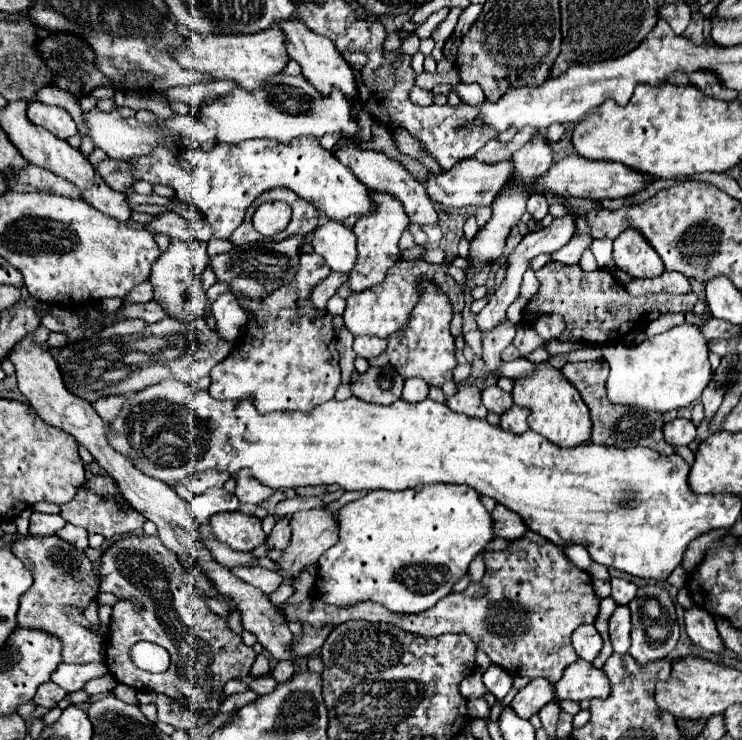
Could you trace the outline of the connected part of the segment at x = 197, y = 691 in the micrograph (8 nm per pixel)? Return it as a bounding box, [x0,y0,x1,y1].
[97,536,255,722]

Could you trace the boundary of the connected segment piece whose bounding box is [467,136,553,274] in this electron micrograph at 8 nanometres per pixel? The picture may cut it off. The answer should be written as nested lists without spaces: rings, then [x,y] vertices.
[[[537,136],[537,140],[531,140],[529,144],[525,144],[521,150],[517,150],[513,154],[513,164],[515,164],[515,170],[513,170],[513,176],[509,178],[509,184],[497,194],[491,210],[493,210],[493,216],[491,220],[477,230],[477,234],[473,236],[471,240],[471,246],[469,246],[469,256],[467,256],[467,272],[475,272],[479,274],[481,270],[485,270],[487,266],[493,266],[505,252],[505,242],[509,238],[509,232],[515,224],[519,224],[521,216],[525,214],[525,204],[529,200],[529,190],[531,186],[535,184],[537,178],[541,178],[553,164],[553,154],[551,154],[551,148],[547,146],[545,138]]]

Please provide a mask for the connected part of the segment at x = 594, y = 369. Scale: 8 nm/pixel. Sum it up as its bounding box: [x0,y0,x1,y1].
[563,360,671,448]

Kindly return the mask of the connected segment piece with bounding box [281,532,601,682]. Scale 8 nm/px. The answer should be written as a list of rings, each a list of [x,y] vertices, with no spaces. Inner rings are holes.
[[[529,532],[523,538],[513,540],[509,548],[503,552],[485,552],[483,558],[487,566],[483,580],[471,582],[467,590],[463,592],[451,592],[449,596],[445,596],[445,600],[441,600],[441,604],[437,604],[437,608],[429,608],[429,612],[399,614],[389,612],[387,608],[381,608],[381,604],[375,604],[375,602],[359,602],[349,608],[335,608],[331,604],[325,604],[317,596],[309,596],[301,604],[289,604],[281,608],[281,612],[287,622],[309,624],[313,628],[325,628],[325,626],[335,628],[349,620],[367,620],[367,622],[389,622],[409,634],[427,636],[427,638],[441,636],[447,632],[467,634],[475,642],[475,646],[491,658],[493,664],[505,668],[511,676],[527,676],[527,678],[545,676],[557,682],[563,676],[563,670],[579,658],[571,646],[571,634],[583,622],[595,624],[597,614],[599,614],[601,598],[593,592],[591,576],[585,570],[579,570],[577,566],[573,566],[569,558],[565,558],[561,546],[545,540],[543,536],[537,536],[535,532]]]

